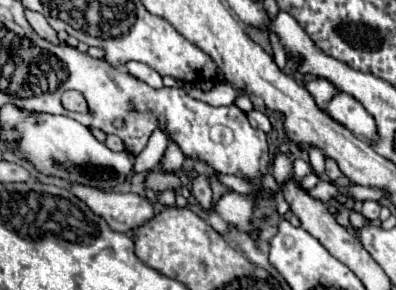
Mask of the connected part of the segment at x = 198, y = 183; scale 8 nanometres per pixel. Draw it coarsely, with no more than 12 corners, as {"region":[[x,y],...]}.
{"region":[[204,176],[192,182],[192,194],[202,210],[212,208],[212,190]]}

